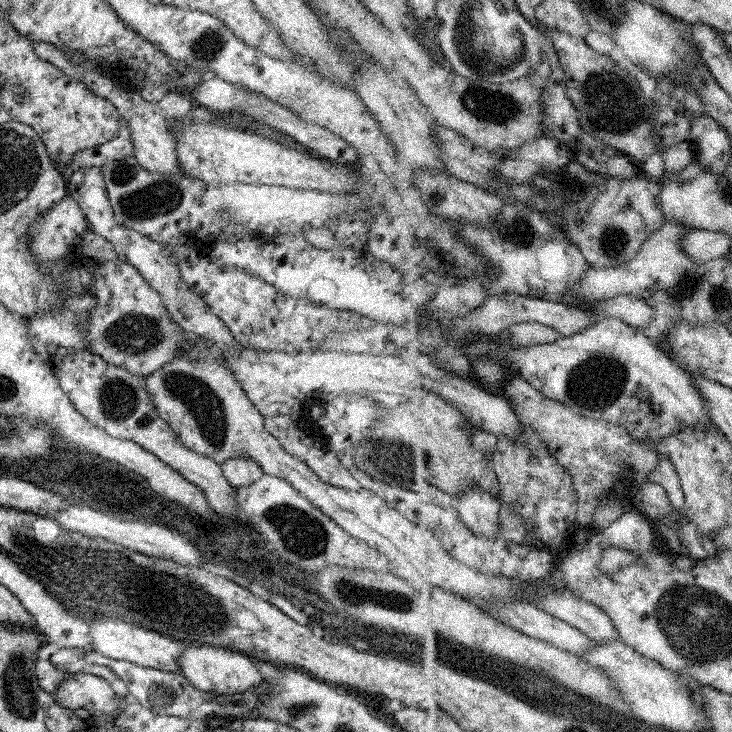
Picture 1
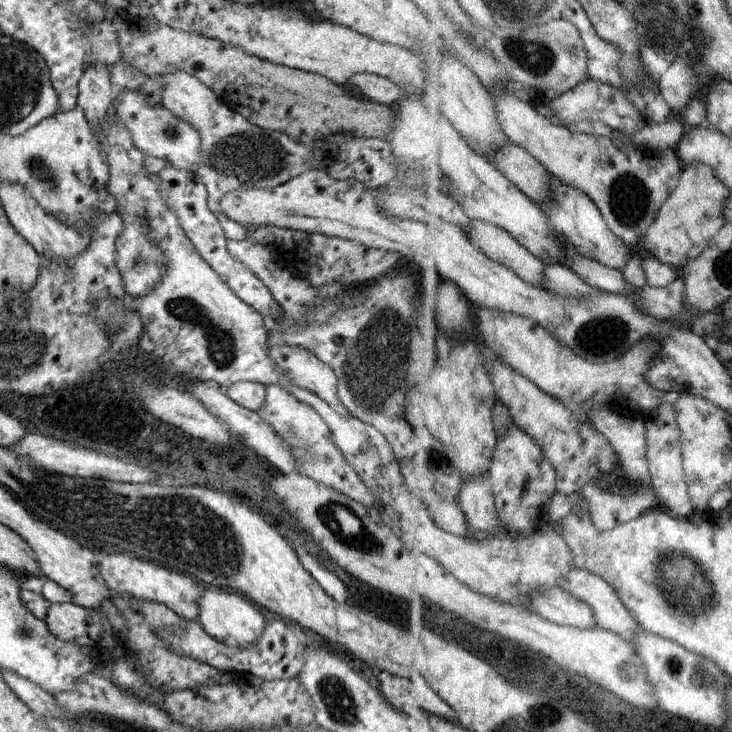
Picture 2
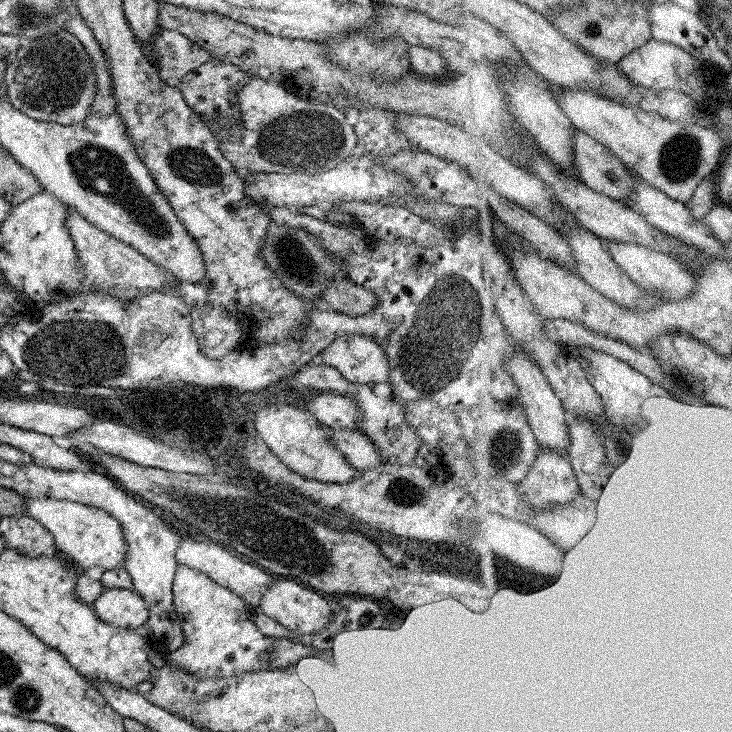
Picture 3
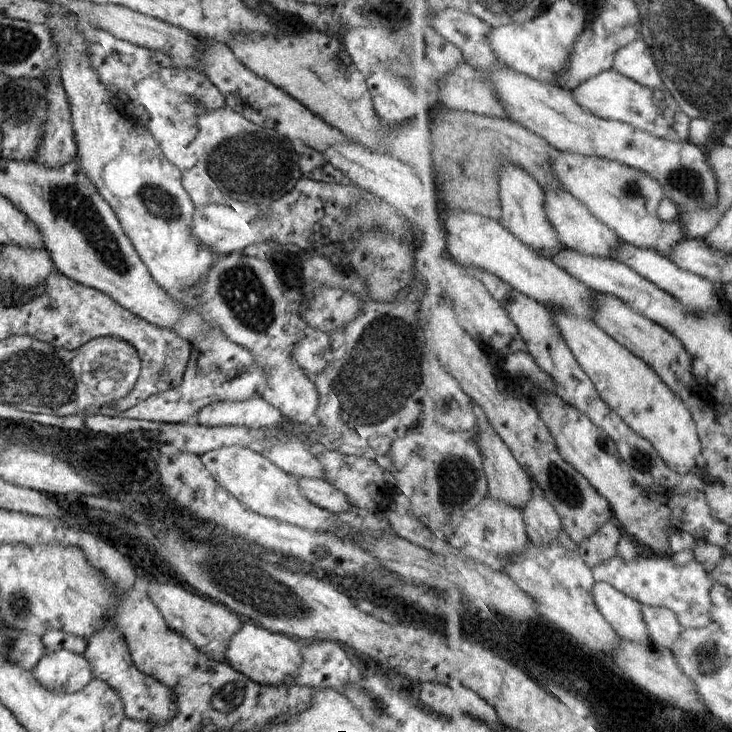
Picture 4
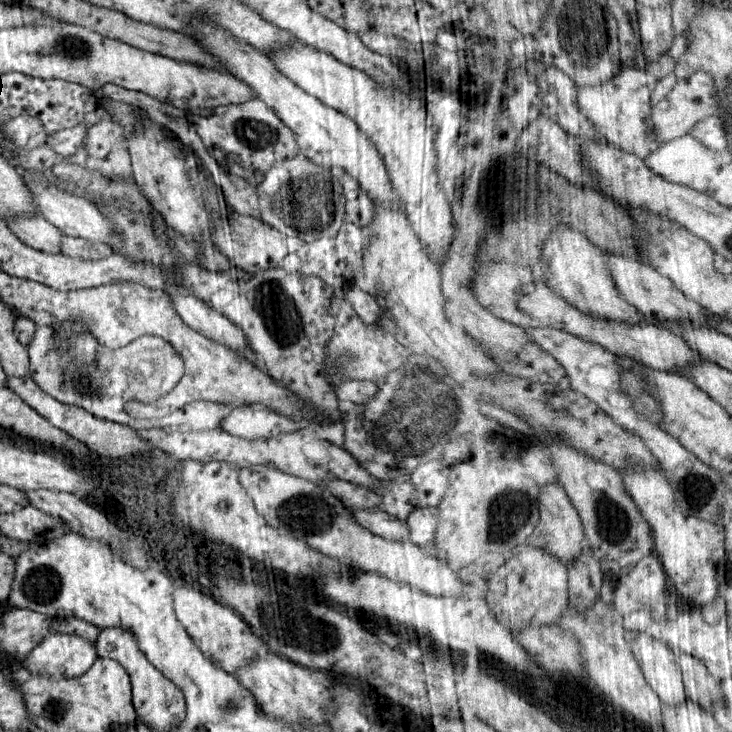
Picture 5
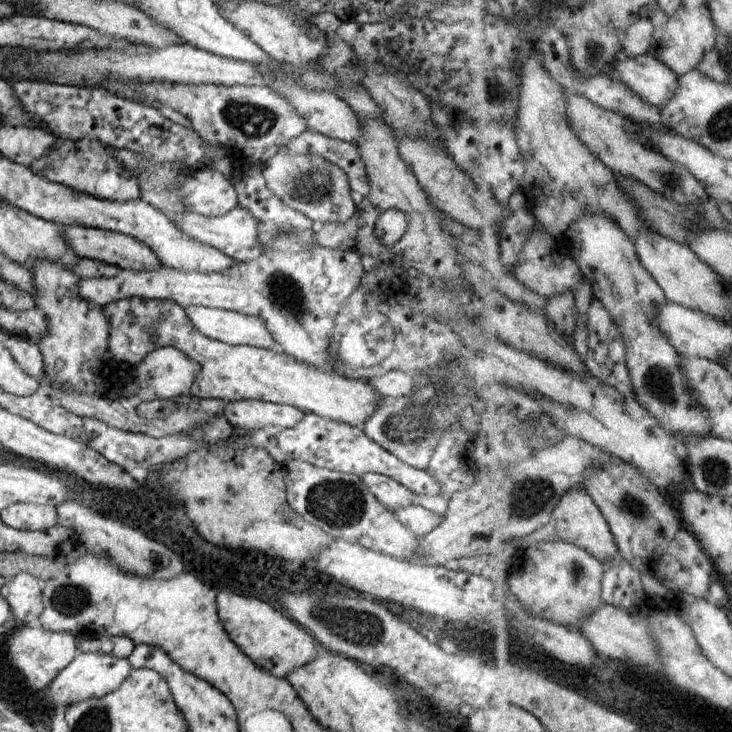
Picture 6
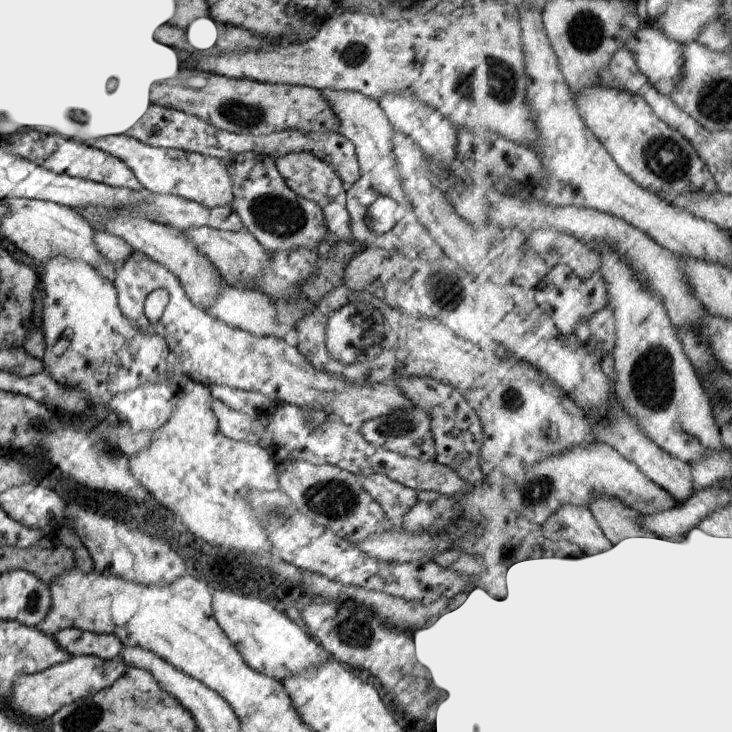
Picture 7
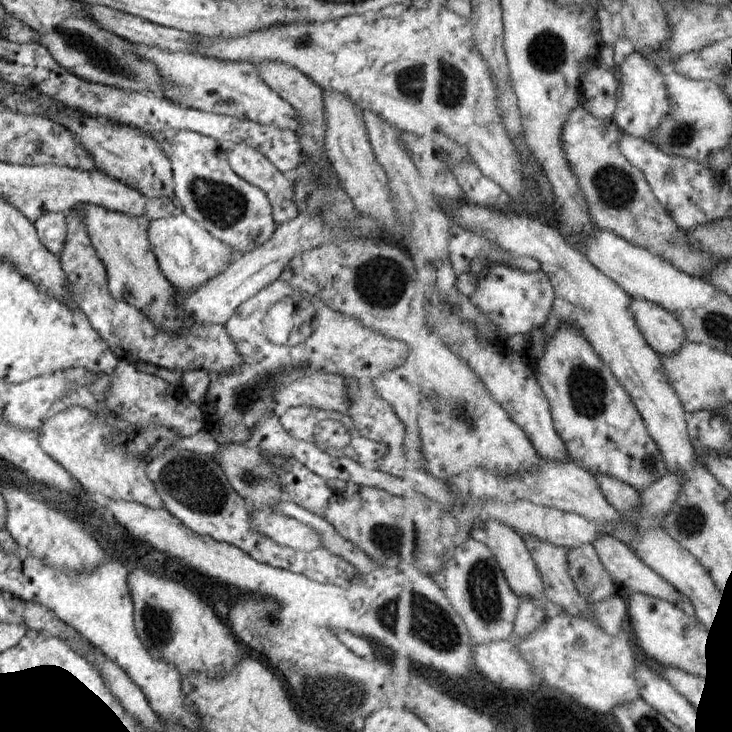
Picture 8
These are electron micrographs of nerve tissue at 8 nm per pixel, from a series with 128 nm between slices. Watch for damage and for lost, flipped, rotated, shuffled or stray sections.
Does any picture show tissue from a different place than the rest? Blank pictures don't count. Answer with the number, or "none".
none

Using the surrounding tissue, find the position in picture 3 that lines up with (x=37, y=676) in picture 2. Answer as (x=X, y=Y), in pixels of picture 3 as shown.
(x=94, y=656)

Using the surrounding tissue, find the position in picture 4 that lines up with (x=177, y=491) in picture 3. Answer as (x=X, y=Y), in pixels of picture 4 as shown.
(x=123, y=525)

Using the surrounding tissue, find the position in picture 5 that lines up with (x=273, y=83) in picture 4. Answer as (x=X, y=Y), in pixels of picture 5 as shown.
(x=337, y=117)

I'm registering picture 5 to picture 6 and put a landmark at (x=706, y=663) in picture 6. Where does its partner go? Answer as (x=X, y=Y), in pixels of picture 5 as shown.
(x=654, y=698)

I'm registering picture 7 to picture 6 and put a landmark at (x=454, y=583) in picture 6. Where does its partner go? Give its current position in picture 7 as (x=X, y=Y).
(x=446, y=577)

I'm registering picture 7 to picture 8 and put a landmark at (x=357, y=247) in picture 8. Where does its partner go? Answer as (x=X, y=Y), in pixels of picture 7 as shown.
(x=414, y=257)

